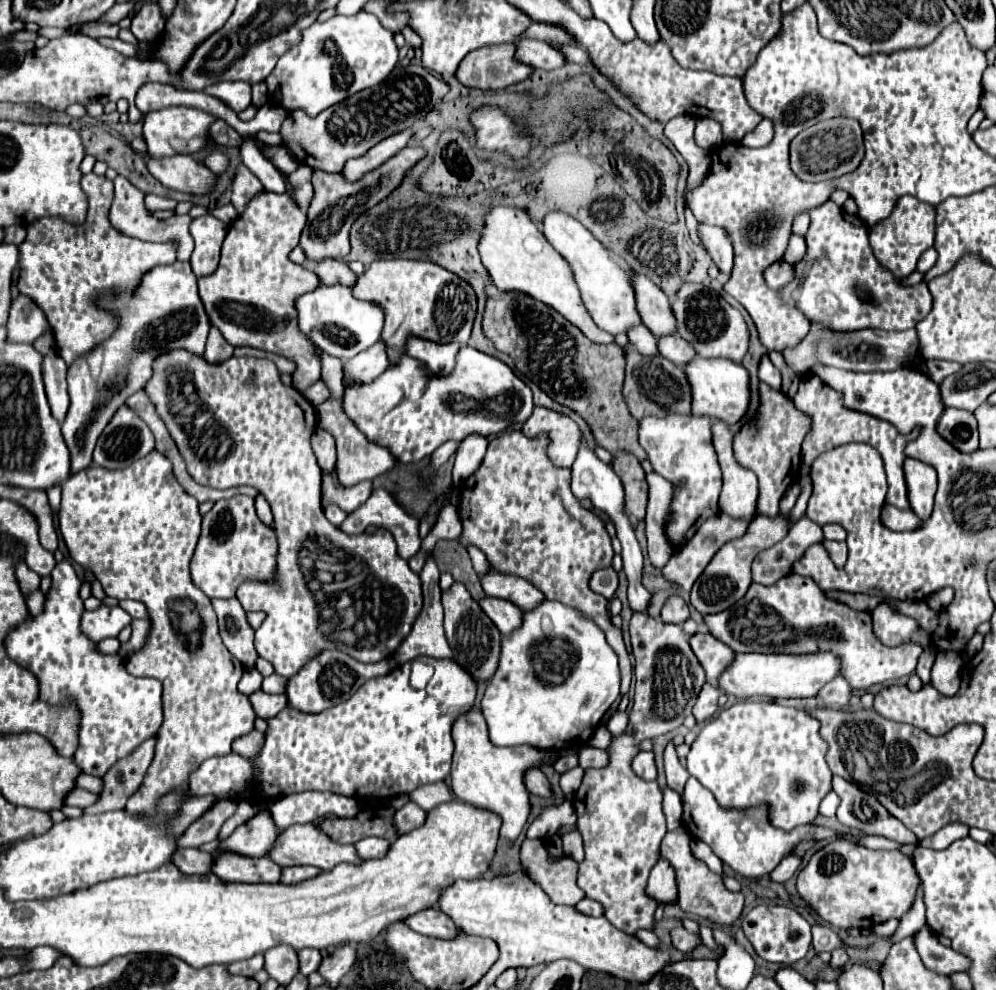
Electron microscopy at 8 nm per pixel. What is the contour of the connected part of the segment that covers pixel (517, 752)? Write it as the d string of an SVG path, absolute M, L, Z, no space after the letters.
M471 708L467 714L461 714L453 722L453 770L451 770L451 788L455 796L463 802L469 802L479 808L487 808L503 818L501 838L515 840L529 816L529 794L523 784L523 774L529 766L541 766L545 754L557 752L543 752L535 750L533 746L495 746L489 740L487 724L481 710Z

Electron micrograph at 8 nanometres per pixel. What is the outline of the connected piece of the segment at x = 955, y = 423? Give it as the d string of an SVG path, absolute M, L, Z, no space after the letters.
M947 408L937 422L937 432L959 452L971 454L979 448L979 434L973 412Z

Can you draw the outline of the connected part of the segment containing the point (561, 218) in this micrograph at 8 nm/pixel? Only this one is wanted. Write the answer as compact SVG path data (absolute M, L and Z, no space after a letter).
M551 210L545 214L541 230L545 238L551 242L551 246L571 264L583 296L583 304L601 330L615 336L619 332L627 332L627 328L635 324L641 324L639 312L635 310L635 292L631 288L629 272L617 266L611 254L579 220L561 210Z

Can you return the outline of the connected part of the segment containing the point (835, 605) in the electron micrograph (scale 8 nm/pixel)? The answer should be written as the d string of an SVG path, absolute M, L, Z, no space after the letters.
M789 574L771 586L753 582L747 594L739 602L735 602L729 610L723 610L719 614L705 614L703 620L707 630L715 638L723 640L723 644L727 644L735 652L765 652L765 654L813 654L819 650L839 652L843 660L841 676L847 682L851 682L853 690L867 690L887 680L899 680L903 676L909 676L915 670L917 658L921 654L921 646L899 646L899 648L883 646L875 638L875 634L871 634L869 612L855 612L845 604L829 600L825 592L819 590L815 582L811 582L811 578L803 578L799 574Z

